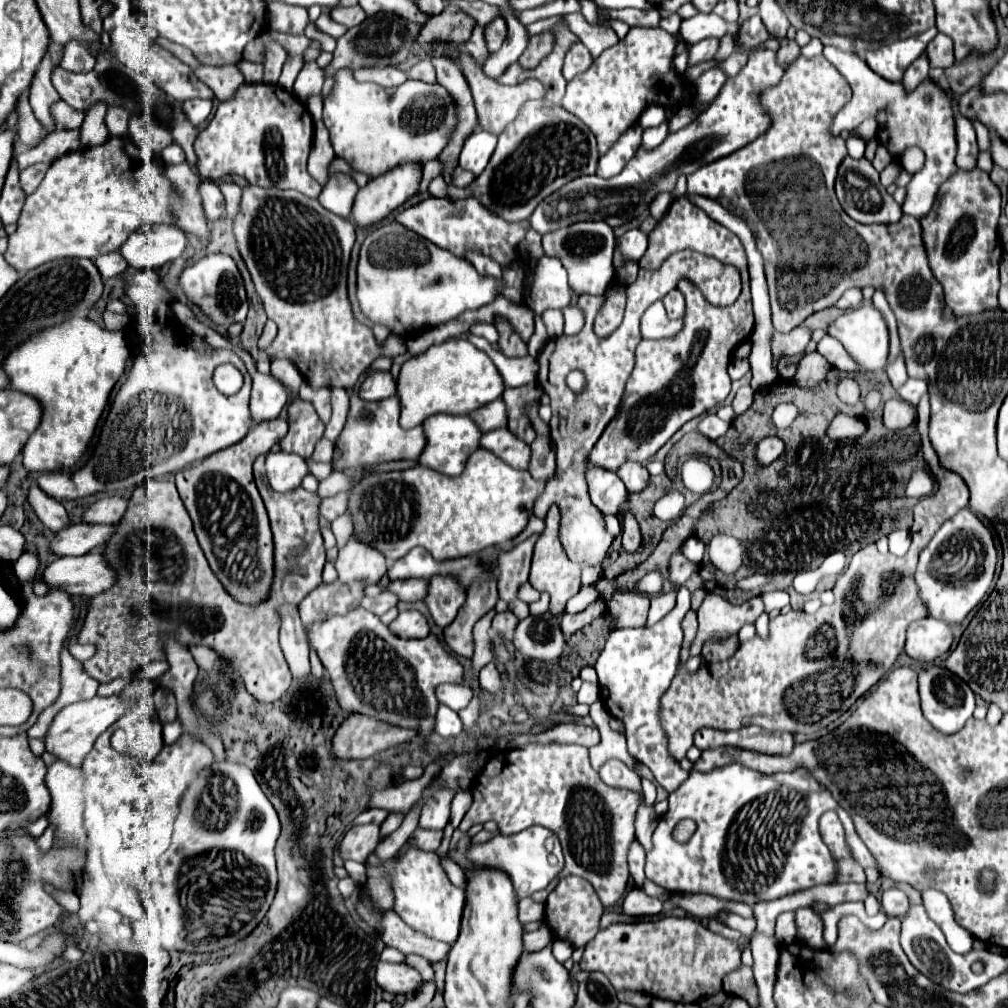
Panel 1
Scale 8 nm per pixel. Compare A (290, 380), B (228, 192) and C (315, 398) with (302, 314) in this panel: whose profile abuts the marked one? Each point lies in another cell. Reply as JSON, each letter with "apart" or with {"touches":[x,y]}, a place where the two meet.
{"A":{"touches":[292,362]},"B":{"touches":[237,203]},"C":{"touches":[314,387]}}

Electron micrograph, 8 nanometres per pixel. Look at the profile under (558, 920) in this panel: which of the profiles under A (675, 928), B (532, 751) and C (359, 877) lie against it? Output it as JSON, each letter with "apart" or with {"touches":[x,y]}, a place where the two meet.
{"A":{"touches":[591,938]},"B":{"touches":[590,884]},"C":"apart"}

